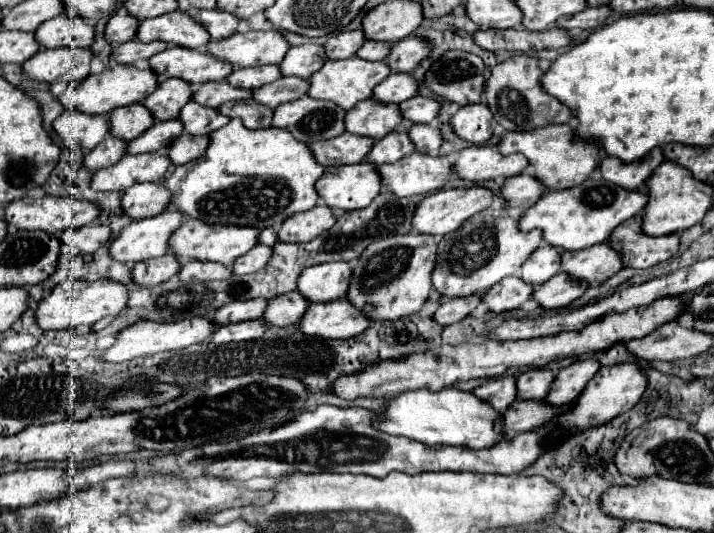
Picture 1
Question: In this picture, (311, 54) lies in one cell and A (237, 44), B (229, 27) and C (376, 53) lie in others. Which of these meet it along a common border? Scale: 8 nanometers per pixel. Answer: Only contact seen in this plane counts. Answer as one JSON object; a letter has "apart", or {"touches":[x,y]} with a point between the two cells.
{"A":{"touches":[284,56]},"B":"apart","C":"apart"}

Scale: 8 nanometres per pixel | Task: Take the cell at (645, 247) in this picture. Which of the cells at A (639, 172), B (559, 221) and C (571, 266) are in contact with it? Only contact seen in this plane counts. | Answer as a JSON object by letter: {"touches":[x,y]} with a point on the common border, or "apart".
{"A":"apart","B":{"touches":[620,224]},"C":{"touches":[617,252]}}

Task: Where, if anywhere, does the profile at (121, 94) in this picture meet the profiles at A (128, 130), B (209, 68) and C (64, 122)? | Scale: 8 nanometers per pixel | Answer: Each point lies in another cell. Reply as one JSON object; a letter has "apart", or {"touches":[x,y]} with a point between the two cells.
{"A":{"touches":[125,105]},"B":{"touches":[155,72]},"C":{"touches":[86,112]}}

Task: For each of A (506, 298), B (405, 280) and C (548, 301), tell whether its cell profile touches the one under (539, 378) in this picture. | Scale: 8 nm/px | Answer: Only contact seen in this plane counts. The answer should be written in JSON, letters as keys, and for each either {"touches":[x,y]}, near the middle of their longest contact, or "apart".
{"A":"apart","B":"apart","C":"apart"}

